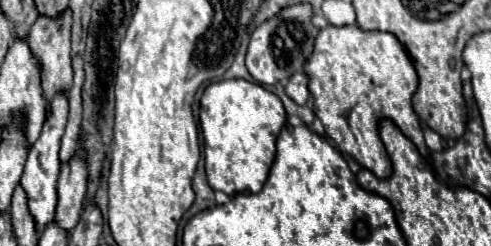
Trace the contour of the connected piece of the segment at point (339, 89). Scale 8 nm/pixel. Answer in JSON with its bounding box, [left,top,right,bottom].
[305,25,429,179]

